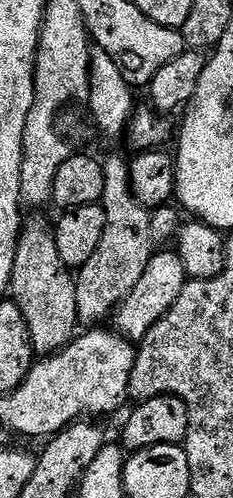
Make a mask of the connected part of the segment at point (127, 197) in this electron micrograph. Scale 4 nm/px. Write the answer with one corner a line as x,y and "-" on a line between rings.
113,155
102,160
104,195
101,204
107,215
103,238
91,258
77,271
76,311
78,322
85,327
98,326
134,289
146,270
155,245
150,227
151,213
138,203
130,187
129,164
126,158

